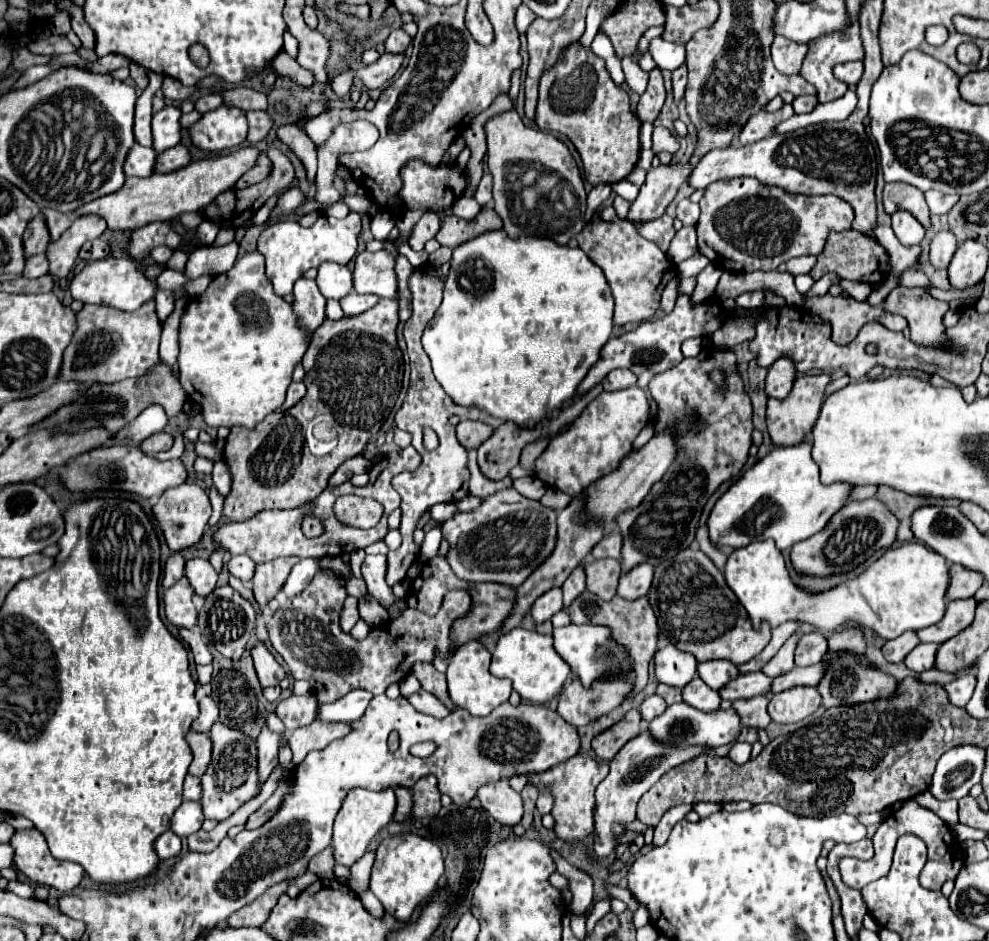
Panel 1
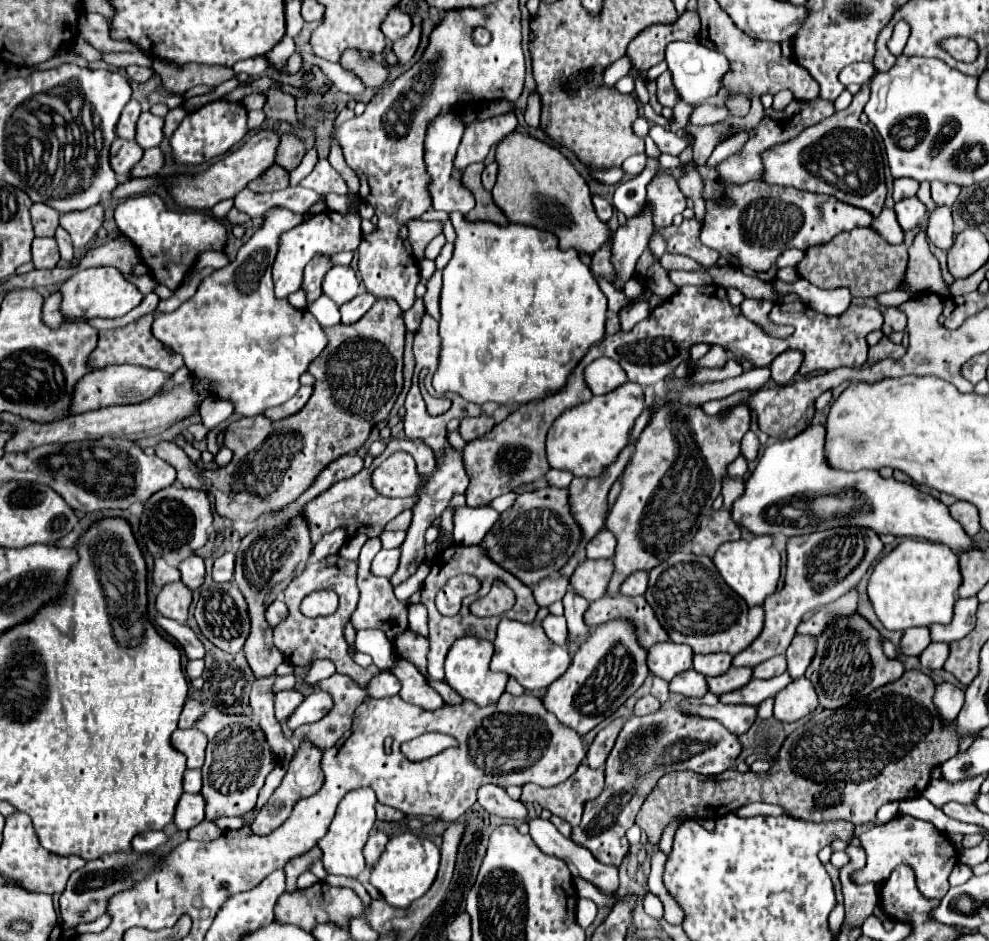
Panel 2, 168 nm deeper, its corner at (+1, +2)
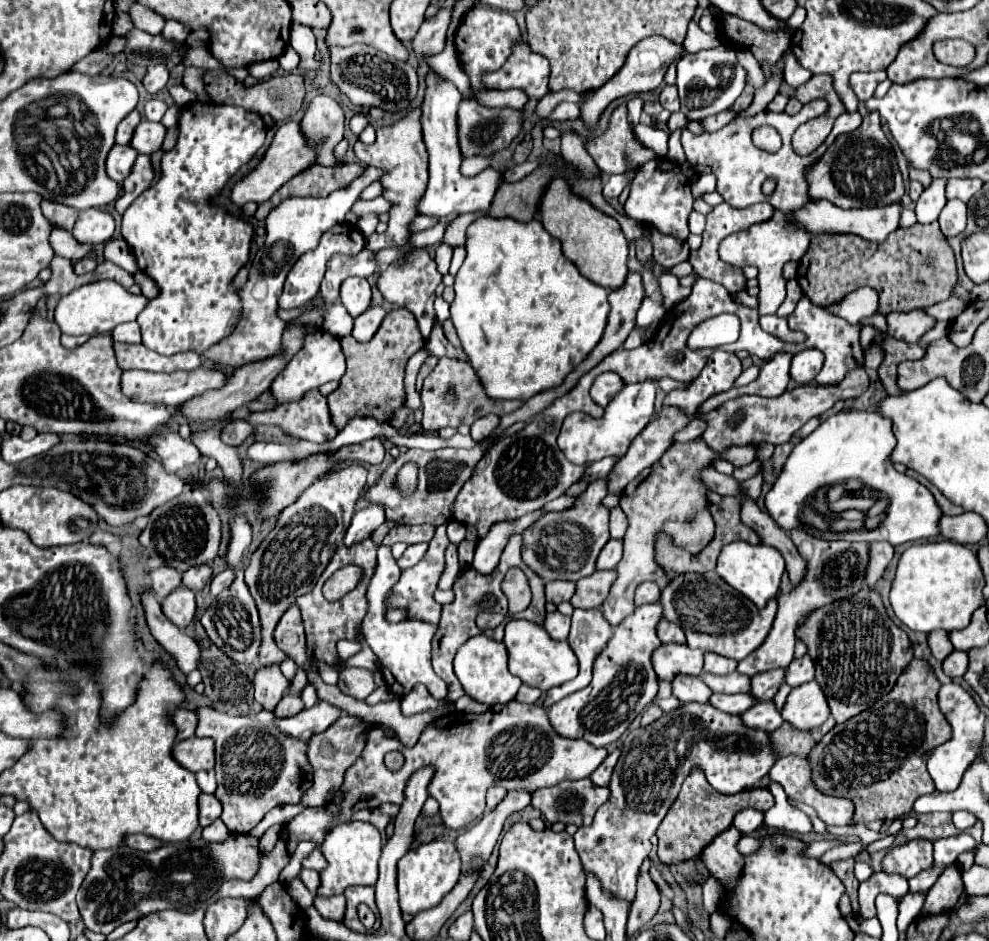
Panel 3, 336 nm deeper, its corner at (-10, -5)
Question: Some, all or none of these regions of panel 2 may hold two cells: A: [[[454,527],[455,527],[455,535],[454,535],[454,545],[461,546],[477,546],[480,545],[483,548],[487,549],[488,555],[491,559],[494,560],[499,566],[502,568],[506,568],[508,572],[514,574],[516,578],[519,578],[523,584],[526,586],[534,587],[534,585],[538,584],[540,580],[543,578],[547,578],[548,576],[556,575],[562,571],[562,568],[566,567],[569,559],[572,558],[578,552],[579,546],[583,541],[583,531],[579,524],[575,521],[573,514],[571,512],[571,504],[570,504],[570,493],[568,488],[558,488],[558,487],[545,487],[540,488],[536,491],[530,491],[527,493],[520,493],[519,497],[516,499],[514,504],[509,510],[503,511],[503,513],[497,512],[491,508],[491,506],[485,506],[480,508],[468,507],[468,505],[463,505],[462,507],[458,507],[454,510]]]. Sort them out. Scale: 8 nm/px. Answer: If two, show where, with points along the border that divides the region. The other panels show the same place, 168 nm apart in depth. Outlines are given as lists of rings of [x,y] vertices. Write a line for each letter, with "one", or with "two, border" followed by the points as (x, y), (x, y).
A: two, border (501, 514), (490, 530), (479, 544)

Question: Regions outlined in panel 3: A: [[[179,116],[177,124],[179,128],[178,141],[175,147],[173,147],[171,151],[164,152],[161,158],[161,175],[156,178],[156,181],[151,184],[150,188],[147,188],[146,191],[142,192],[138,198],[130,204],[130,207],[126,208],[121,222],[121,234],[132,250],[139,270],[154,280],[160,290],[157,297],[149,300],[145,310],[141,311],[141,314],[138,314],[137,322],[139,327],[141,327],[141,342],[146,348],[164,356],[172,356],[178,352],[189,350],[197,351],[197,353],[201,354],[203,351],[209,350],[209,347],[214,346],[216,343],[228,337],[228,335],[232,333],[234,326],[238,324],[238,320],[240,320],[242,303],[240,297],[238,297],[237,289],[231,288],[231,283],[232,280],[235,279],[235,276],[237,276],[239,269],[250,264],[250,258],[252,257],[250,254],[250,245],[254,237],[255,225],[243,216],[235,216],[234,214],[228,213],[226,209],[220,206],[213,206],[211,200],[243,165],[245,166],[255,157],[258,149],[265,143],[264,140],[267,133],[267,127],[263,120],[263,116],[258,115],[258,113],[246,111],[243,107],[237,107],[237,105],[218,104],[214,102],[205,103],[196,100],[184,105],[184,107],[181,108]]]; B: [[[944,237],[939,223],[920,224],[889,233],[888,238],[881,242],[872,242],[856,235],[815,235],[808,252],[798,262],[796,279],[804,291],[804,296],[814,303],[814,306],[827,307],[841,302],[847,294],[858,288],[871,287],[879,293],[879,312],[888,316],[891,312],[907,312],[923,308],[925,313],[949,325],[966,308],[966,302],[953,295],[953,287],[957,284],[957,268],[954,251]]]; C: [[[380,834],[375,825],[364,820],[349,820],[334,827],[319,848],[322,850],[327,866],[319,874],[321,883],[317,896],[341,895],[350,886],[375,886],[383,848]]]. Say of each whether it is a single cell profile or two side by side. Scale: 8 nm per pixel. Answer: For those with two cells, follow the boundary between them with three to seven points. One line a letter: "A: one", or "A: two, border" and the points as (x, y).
A: one
B: two, border (952, 294), (937, 302), (923, 308)
C: one

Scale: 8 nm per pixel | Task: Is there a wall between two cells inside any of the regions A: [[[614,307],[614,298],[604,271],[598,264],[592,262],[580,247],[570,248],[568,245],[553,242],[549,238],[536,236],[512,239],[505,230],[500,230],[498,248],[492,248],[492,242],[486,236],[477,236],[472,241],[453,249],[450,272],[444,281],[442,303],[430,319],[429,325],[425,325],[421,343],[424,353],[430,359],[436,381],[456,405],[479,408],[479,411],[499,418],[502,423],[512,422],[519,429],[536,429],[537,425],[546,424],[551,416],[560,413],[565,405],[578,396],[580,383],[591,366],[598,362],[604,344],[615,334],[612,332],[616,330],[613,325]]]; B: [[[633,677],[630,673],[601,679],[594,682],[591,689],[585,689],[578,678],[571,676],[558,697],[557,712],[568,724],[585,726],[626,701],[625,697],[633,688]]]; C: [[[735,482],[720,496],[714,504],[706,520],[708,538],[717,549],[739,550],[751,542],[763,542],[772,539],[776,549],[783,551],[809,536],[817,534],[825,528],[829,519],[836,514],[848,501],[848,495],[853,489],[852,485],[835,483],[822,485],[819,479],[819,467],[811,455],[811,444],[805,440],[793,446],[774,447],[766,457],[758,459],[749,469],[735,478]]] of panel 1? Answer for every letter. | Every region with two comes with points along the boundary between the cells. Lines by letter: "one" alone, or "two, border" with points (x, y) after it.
A: one
B: one
C: one

